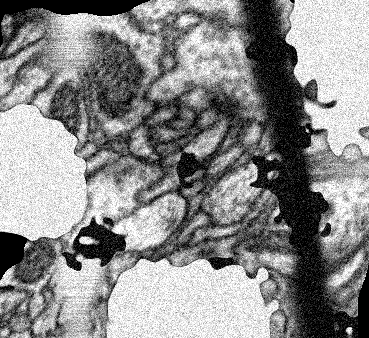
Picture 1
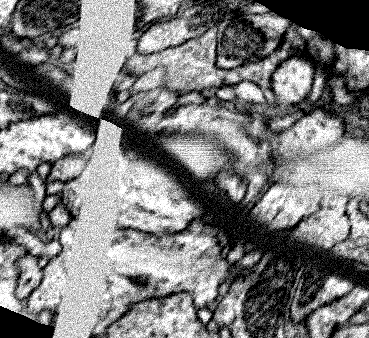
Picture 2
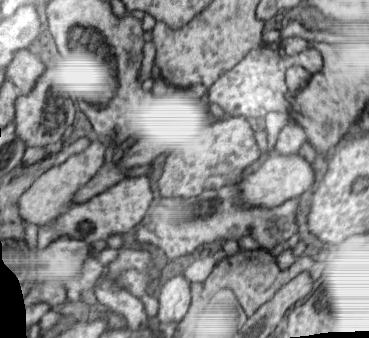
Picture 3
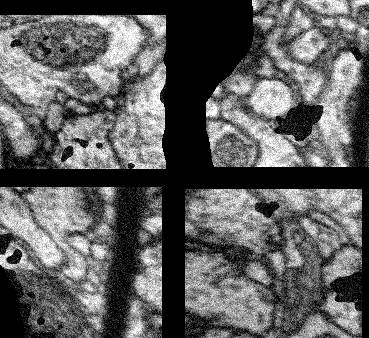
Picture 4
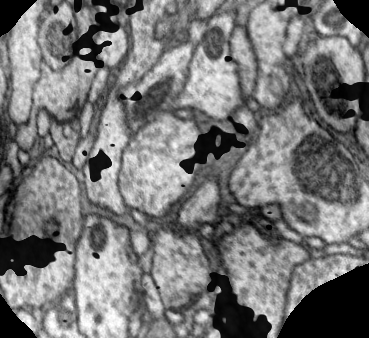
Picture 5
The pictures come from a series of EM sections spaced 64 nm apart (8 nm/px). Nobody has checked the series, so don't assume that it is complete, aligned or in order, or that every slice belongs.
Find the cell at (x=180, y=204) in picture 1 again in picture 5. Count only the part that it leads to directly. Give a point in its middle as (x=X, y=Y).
(x=211, y=88)

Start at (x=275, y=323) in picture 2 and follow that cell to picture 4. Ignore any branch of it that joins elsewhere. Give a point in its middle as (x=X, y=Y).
(x=83, y=58)

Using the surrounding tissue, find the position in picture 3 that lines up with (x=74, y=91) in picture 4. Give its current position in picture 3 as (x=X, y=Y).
(x=140, y=69)

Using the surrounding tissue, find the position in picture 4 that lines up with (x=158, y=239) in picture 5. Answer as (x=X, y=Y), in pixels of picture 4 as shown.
(x=196, y=212)

